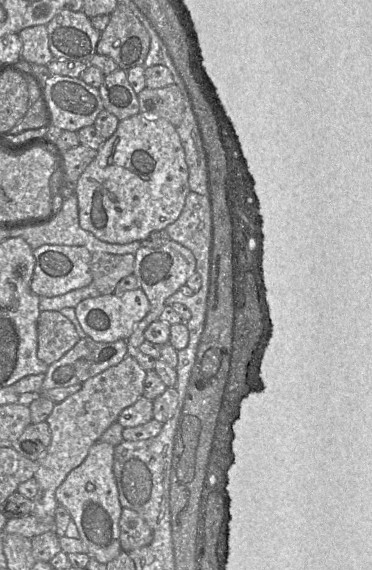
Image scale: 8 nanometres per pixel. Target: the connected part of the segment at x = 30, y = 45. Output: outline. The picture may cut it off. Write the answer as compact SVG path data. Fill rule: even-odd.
M45 25L25 28L18 35L22 41L22 59L30 64L45 66L54 59L49 49L48 32Z

